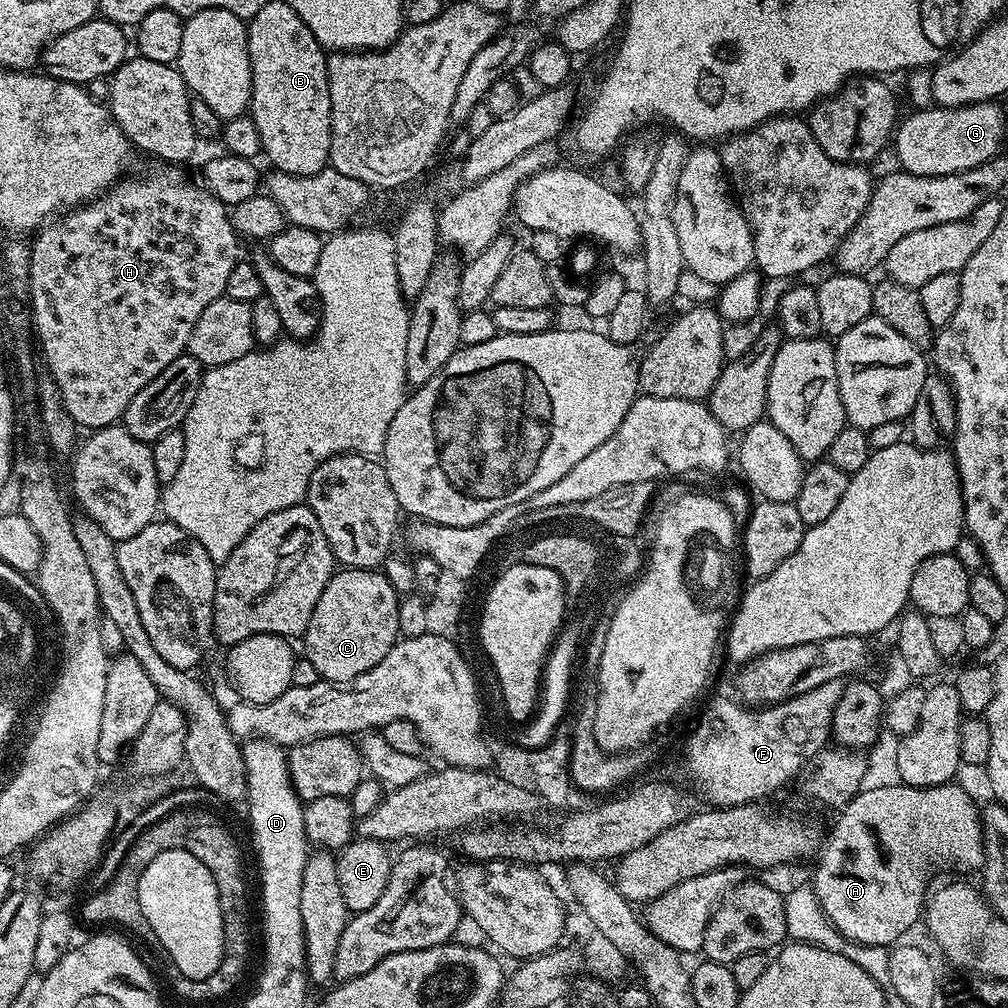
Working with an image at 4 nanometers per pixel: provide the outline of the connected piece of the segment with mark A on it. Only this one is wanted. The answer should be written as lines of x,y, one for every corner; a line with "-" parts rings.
893,782
885,788
868,788
857,792
856,796
839,809
836,825
828,832
828,837
824,840
824,849
820,852
820,857
816,860
816,877
810,880
810,887
816,891
816,897
822,910
824,917
837,928
840,933
847,938
853,940
855,944
869,944
870,946
892,946
901,939
903,932
908,932
915,926
916,920
921,919
922,913
926,907
926,897
930,892
930,883
928,879
932,876
935,868
953,868
956,874
964,874
960,872
972,872
981,867
984,862
984,826
982,823
982,812
972,801
972,796
964,788
959,788
959,783
949,782
947,784
939,784
938,786
930,786
929,788
911,788
909,784

